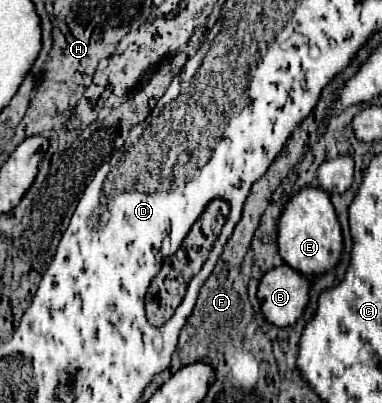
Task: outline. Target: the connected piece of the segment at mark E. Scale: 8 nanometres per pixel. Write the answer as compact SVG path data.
M306 187L294 193L278 217L278 253L286 265L302 275L324 273L332 269L342 251L342 231L330 197L320 187Z

